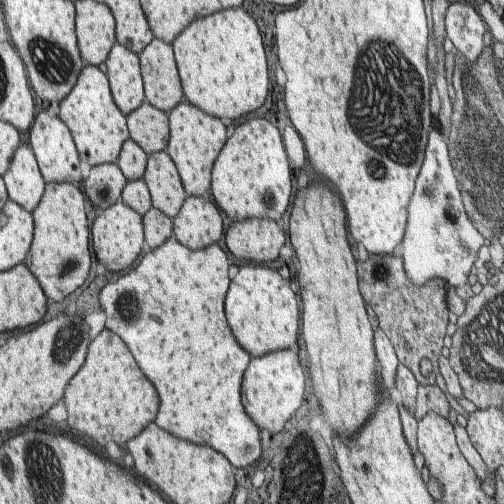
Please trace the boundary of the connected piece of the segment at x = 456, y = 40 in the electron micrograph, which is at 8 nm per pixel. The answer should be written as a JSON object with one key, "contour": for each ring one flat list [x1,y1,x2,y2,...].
{"contour":[[449,3,445,14,445,29,457,55,470,61,479,60,483,55,483,36,487,26,470,4]]}

